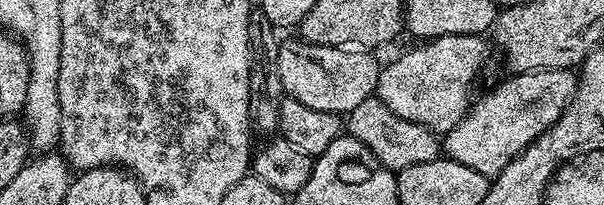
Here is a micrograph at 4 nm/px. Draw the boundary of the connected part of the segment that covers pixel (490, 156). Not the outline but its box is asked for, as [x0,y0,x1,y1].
[441,69,577,177]

